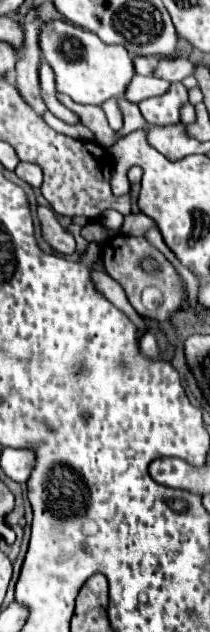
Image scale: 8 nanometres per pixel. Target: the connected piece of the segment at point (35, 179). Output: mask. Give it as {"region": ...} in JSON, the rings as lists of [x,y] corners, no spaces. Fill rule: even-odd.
{"region":[[[20,162],[18,168],[16,168],[16,174],[18,174],[24,182],[28,182],[32,188],[40,188],[40,184],[42,184],[42,170],[36,168],[34,164]]]}

